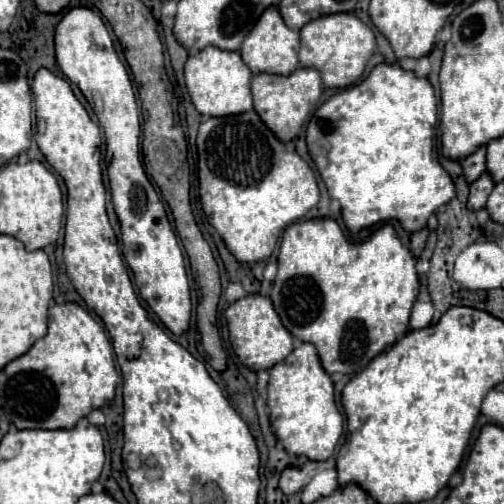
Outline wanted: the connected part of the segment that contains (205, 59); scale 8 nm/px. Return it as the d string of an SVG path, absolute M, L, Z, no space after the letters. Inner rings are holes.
M208 45L206 49L188 57L184 65L184 77L194 107L198 109L198 113L206 117L238 115L252 109L252 93L250 93L252 71L242 61L240 51L224 51L214 45Z

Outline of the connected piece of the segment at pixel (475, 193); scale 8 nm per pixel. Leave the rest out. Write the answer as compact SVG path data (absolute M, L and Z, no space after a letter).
M482 173L474 183L470 183L470 197L468 197L468 207L478 211L486 205L486 199L490 195L490 191L494 189L494 181L490 177L490 173Z

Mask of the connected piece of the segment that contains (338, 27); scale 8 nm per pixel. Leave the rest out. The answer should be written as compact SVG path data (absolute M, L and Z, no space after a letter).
M334 13L312 19L300 29L300 37L302 37L300 65L318 69L326 87L354 85L364 73L364 67L376 47L372 29L364 21L360 21L354 13Z

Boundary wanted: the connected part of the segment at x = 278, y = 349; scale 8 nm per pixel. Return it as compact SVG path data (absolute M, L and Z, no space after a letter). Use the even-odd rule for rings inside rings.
M246 295L234 301L226 309L226 321L230 329L230 343L238 359L252 371L270 369L278 361L284 361L294 349L292 333L282 325L278 313L272 307L272 301L264 295Z

